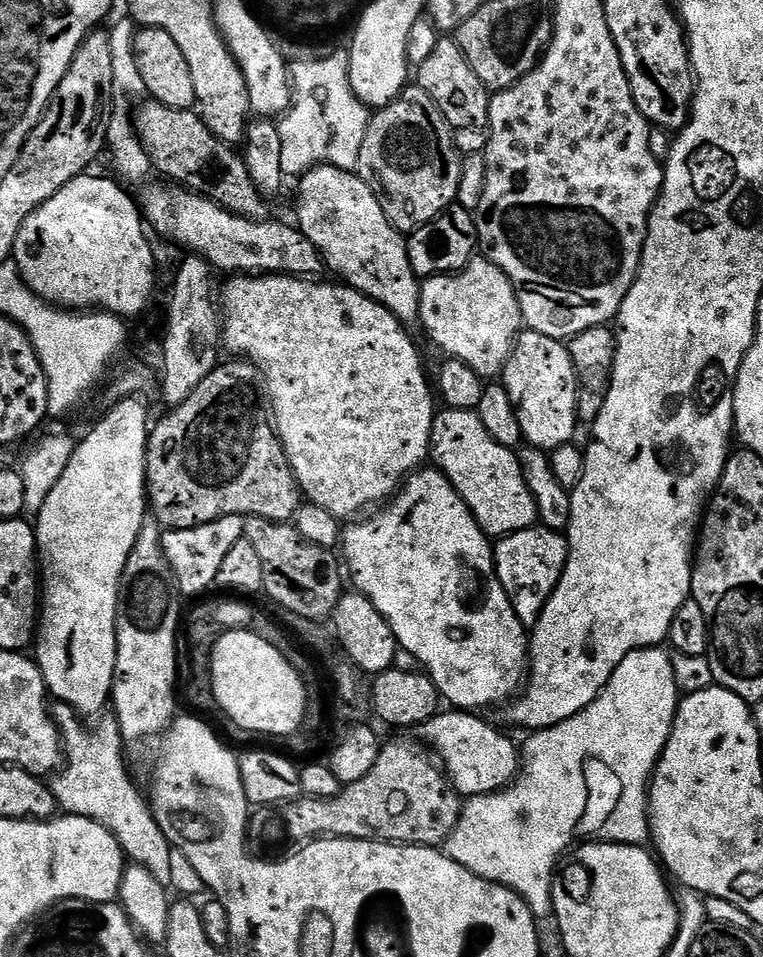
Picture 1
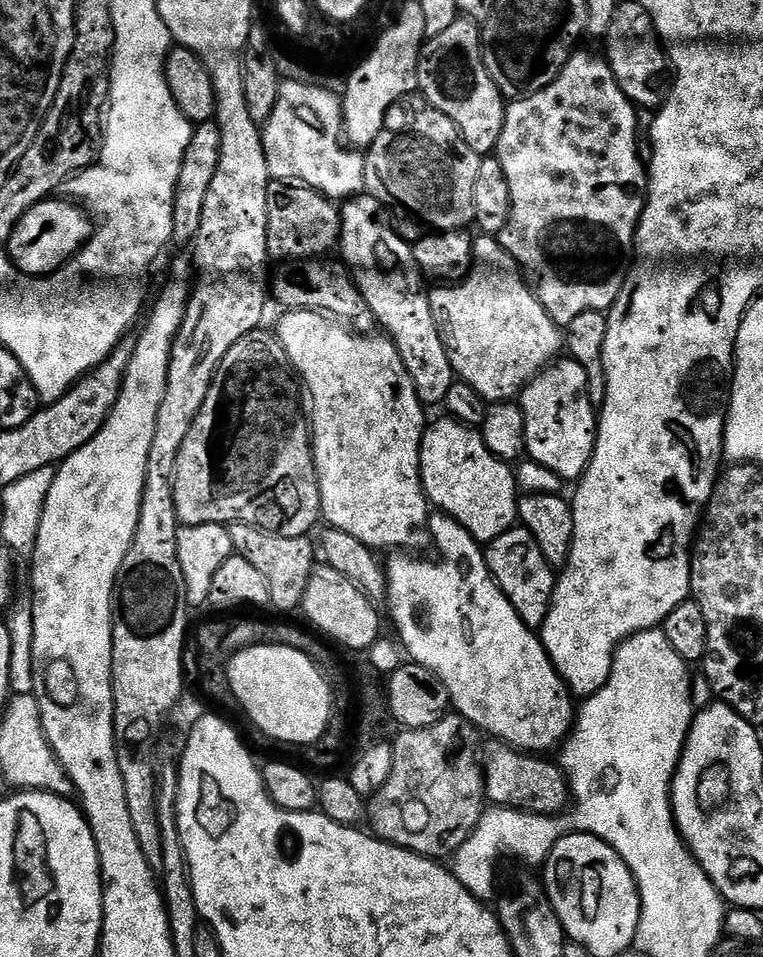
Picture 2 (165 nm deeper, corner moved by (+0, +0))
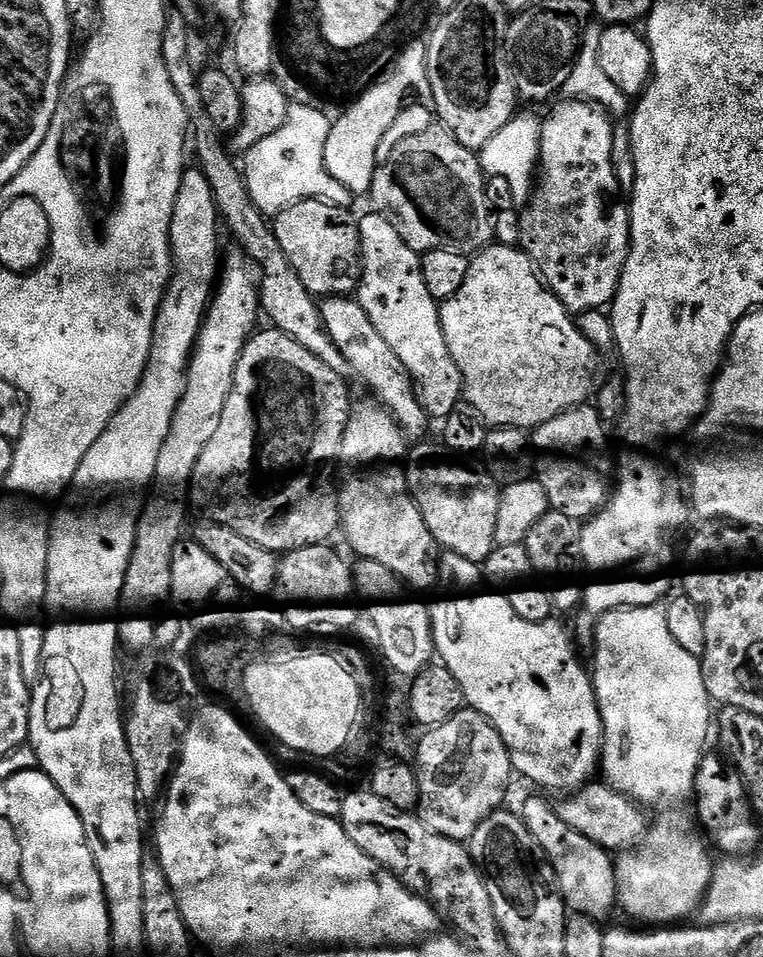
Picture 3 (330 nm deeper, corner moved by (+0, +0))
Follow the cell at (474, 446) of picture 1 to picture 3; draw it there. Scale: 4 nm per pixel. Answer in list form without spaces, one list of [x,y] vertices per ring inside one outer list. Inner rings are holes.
[[[428,444],[411,449],[406,460],[408,491],[412,493],[418,510],[437,544],[444,552],[453,552],[477,566],[496,547],[496,526],[498,524],[498,502],[501,489],[487,471],[479,472],[468,464],[447,460],[443,451],[432,452]]]

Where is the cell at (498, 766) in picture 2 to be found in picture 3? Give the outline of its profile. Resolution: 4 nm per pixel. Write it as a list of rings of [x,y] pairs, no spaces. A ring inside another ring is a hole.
[[[589,782],[579,792],[561,799],[564,801],[554,808],[558,818],[566,822],[570,830],[578,830],[582,838],[590,838],[590,842],[594,842],[609,854],[619,854],[635,848],[648,835],[650,819],[644,813],[647,811],[635,800],[613,791],[607,784],[595,783]]]

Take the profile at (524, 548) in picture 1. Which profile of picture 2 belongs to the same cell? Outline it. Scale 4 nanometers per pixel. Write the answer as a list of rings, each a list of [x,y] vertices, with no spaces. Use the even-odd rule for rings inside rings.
[[[522,526],[512,527],[506,534],[494,538],[491,544],[487,545],[484,560],[488,563],[492,581],[500,587],[510,606],[514,606],[518,618],[522,618],[527,628],[543,629],[546,614],[552,605],[557,573],[552,565],[546,562],[542,550],[538,550],[534,534],[530,534]]]

